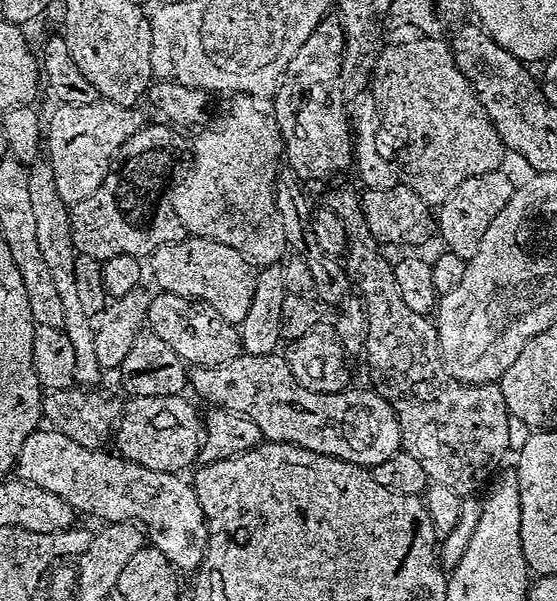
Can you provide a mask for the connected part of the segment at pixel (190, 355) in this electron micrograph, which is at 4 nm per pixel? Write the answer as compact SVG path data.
M158 292L150 299L148 328L176 352L182 361L195 366L223 366L238 357L242 342L238 339L238 326L224 320L210 306L195 302L192 298Z

